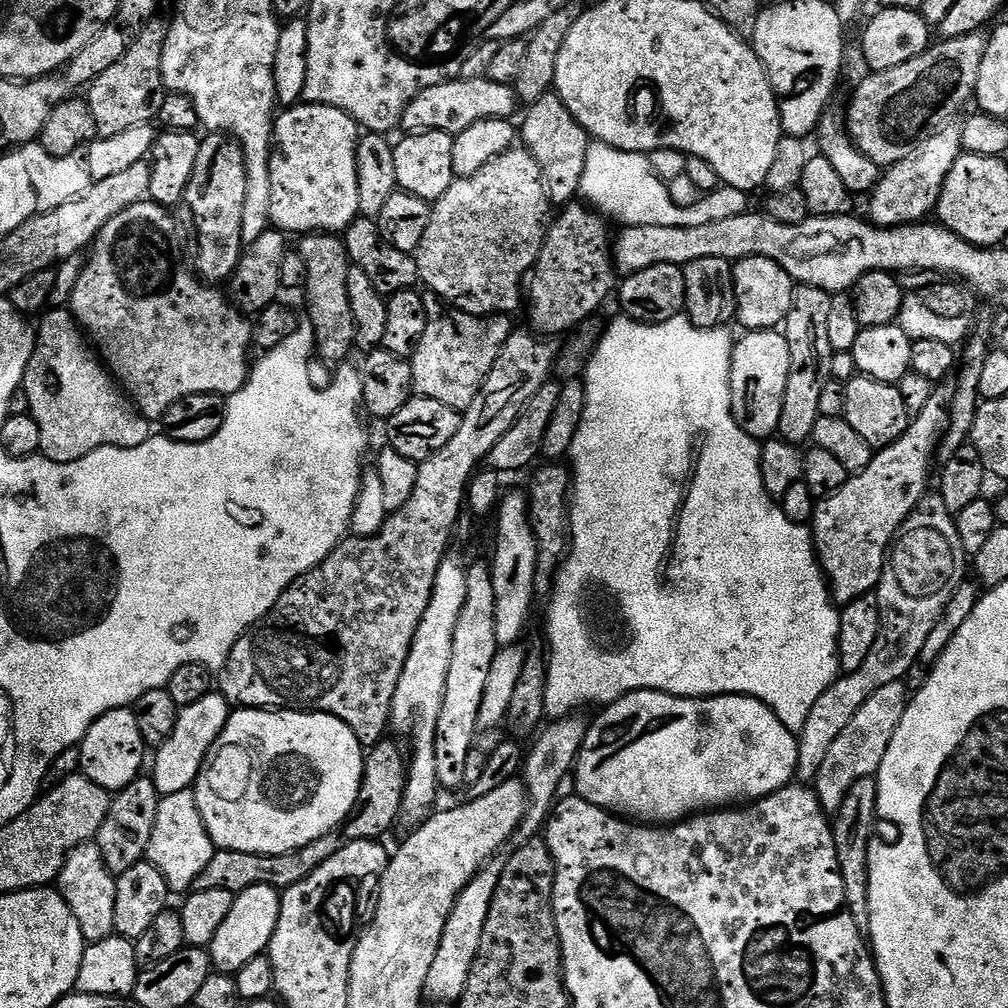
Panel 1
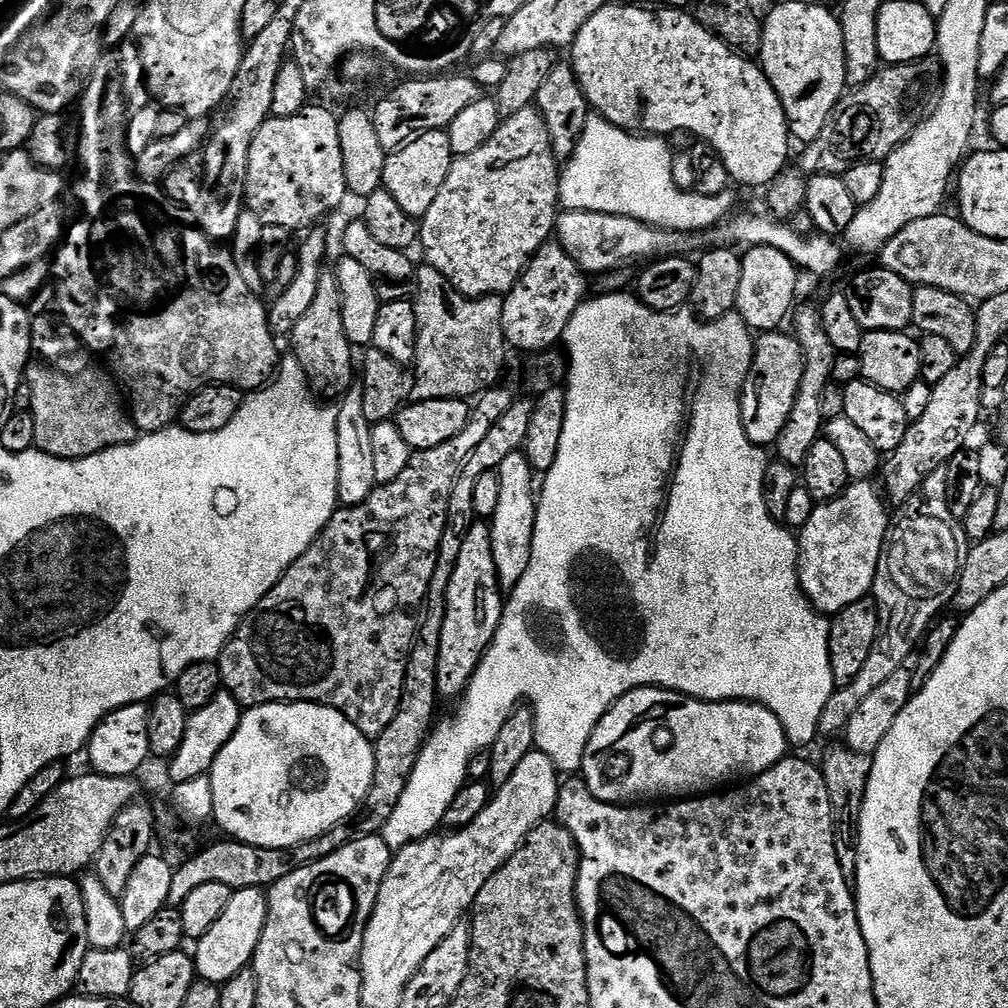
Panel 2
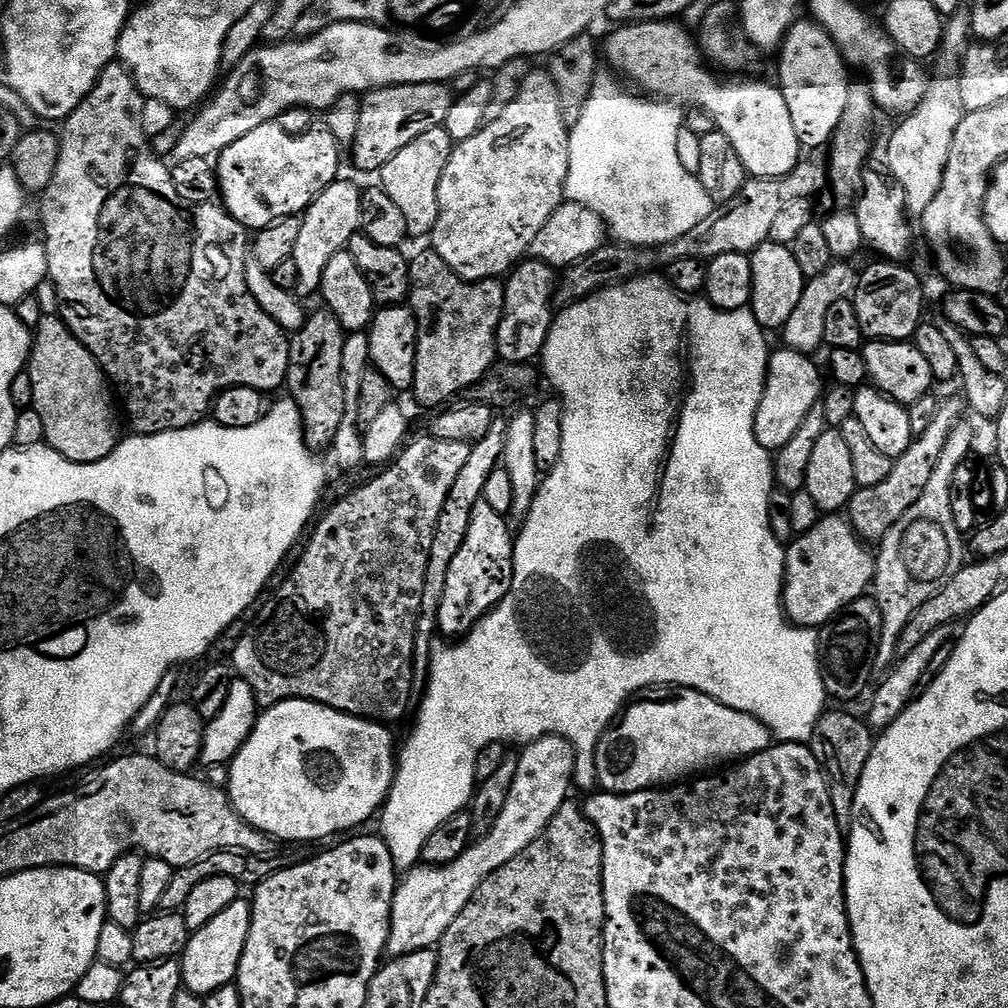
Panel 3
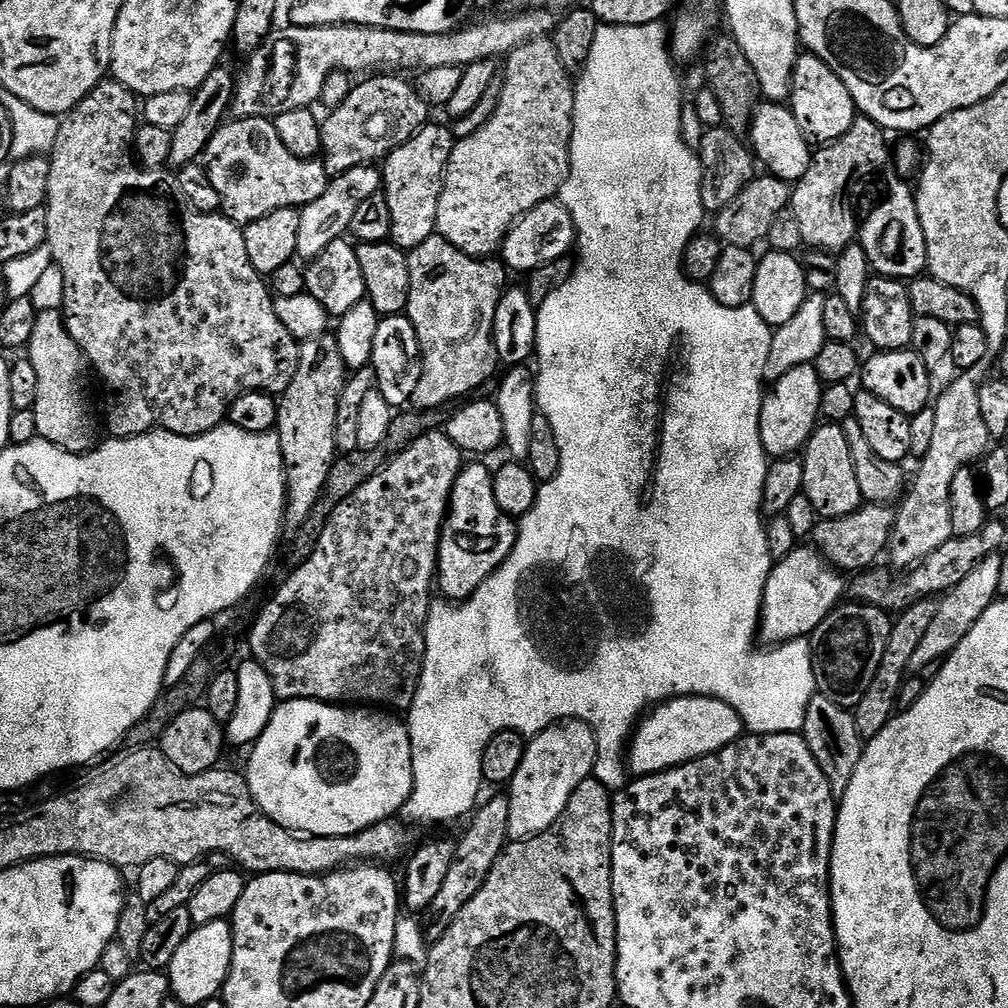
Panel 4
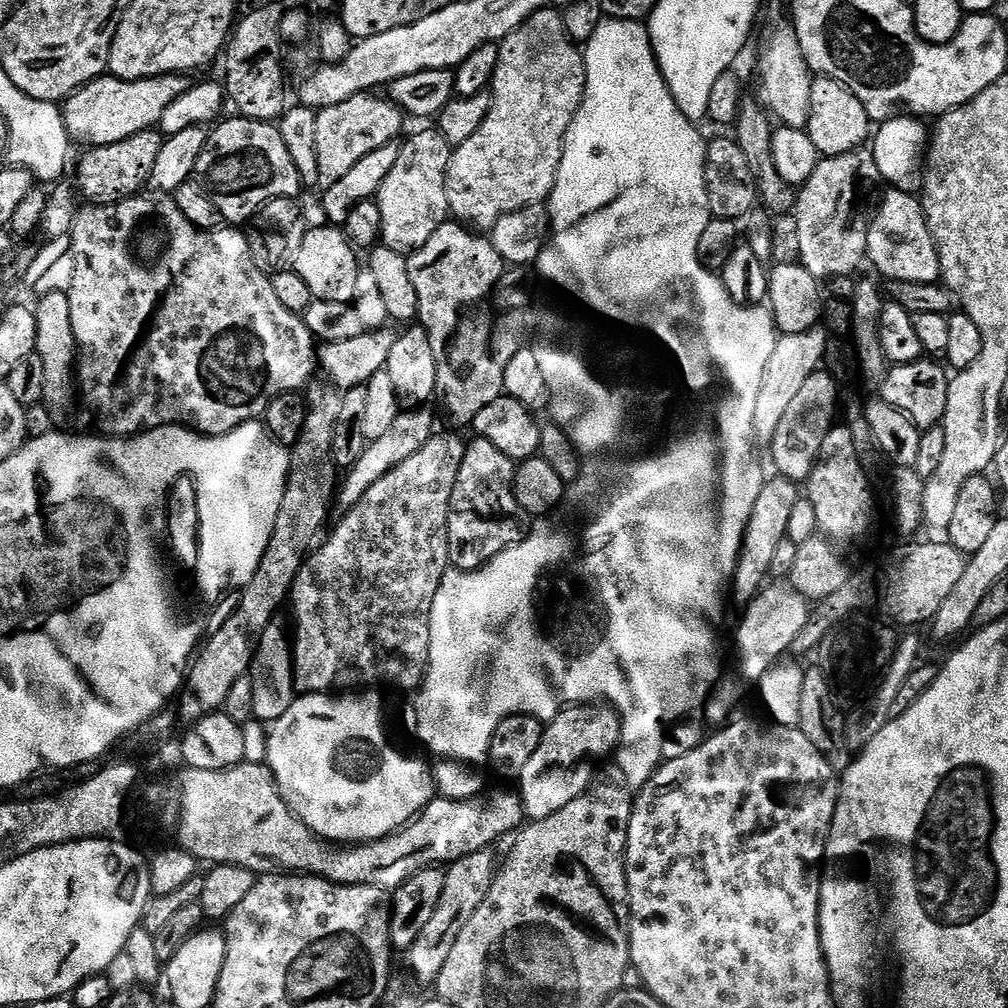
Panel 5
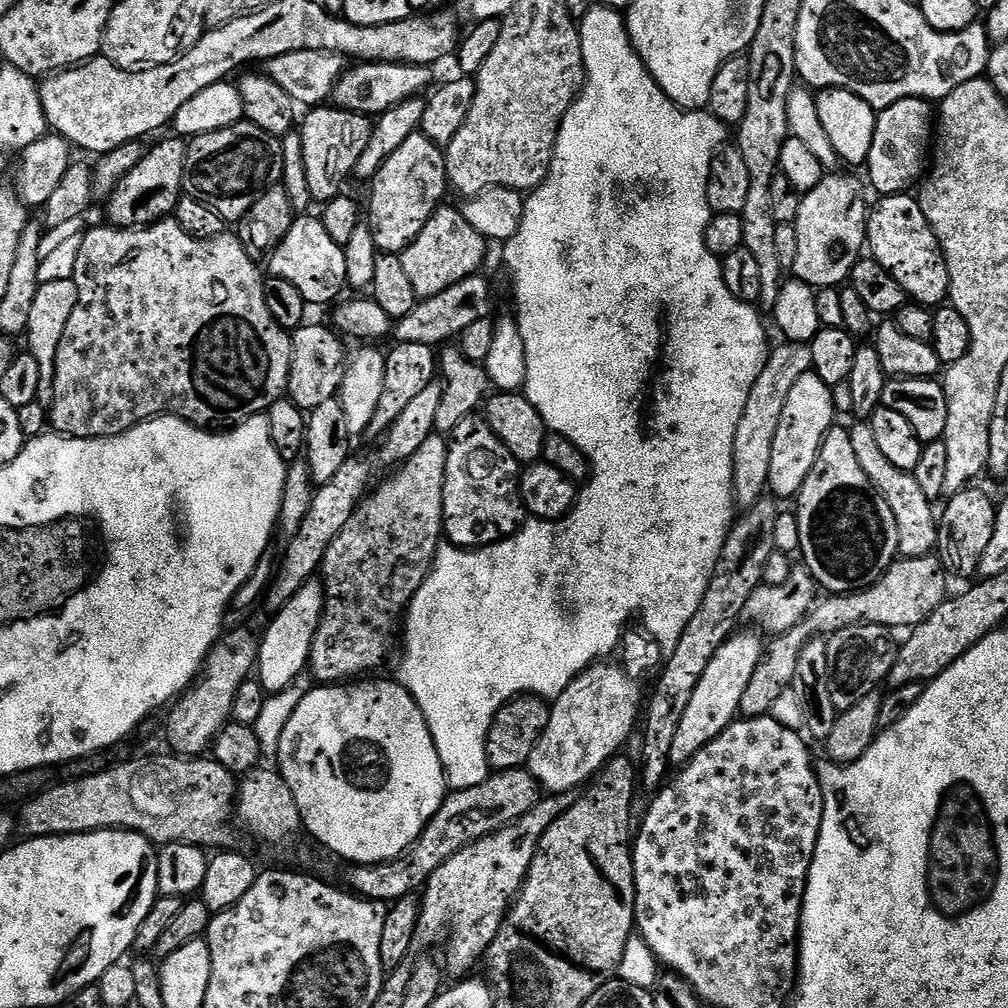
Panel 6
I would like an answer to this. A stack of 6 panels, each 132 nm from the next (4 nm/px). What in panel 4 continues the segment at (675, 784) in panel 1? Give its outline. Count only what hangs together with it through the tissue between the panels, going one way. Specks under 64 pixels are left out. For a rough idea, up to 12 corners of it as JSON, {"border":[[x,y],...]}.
{"border":[[677,696],[637,723],[633,777],[714,754],[745,735],[709,696]]}

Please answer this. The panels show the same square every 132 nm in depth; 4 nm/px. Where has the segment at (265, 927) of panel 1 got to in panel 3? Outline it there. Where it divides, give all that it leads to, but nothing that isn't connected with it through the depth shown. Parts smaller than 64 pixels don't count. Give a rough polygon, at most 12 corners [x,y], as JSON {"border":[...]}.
{"border":[[235,900],[188,937],[183,987],[205,997],[233,983],[252,905]]}

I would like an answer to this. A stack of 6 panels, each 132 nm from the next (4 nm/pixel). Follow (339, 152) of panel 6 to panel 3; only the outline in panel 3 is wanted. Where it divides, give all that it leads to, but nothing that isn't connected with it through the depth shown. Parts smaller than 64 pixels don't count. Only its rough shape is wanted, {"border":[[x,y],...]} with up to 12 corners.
{"border":[[448,84],[373,88],[350,145],[379,173],[418,134],[442,128]]}

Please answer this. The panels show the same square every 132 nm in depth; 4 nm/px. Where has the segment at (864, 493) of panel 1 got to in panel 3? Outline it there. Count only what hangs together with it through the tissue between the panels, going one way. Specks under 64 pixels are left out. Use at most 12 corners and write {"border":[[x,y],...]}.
{"border":[[824,514],[787,545],[784,615],[819,630],[873,587],[873,549]]}

